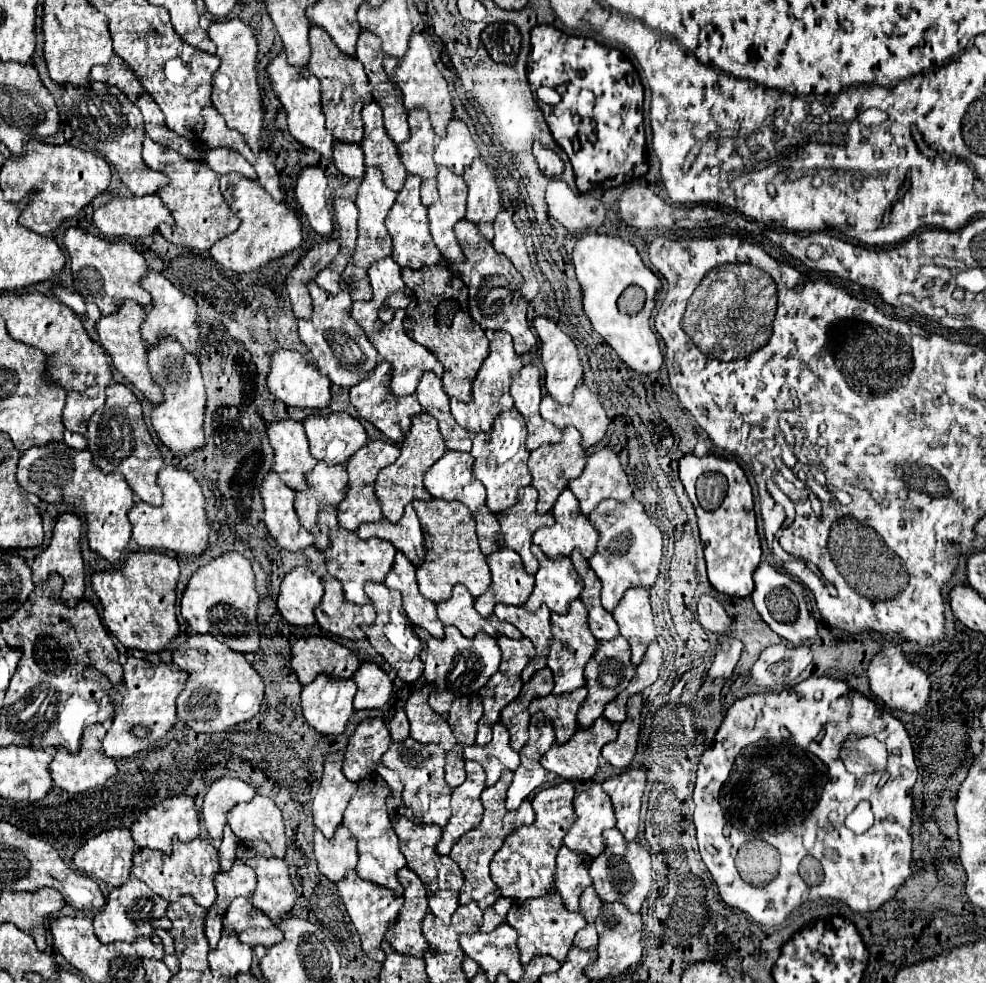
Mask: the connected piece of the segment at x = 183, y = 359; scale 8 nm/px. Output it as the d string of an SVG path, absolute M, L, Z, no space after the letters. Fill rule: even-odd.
M164 337L158 345L148 347L148 369L152 373L152 379L162 387L164 401L152 407L150 421L154 431L158 433L158 439L170 447L172 451L180 451L188 455L190 451L204 445L204 431L202 431L202 417L204 417L204 405L206 405L206 391L204 381L200 375L200 365L196 355L186 353L174 337Z

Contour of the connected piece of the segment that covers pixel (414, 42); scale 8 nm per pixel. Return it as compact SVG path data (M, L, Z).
M414 33L410 37L410 45L404 53L402 59L394 59L394 57L386 57L384 59L384 71L386 75L400 87L402 91L402 97L404 97L404 107L406 109L416 109L416 107L424 107L428 109L430 113L430 121L432 121L432 127L436 131L436 135L444 137L446 135L446 125L448 121L452 119L452 113L454 113L454 107L452 107L452 97L448 93L448 85L446 85L446 79L442 77L442 73L438 71L434 59L432 59L432 53L430 53L430 47L426 43L426 39L418 33Z

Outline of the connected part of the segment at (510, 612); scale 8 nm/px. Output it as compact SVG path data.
M496 605L494 607L494 615L502 621L512 623L516 629L520 629L520 633L524 637L528 637L534 643L536 655L528 661L528 665L522 671L522 679L528 681L532 677L534 671L542 669L546 665L546 657L548 657L548 643L552 639L550 633L550 609L546 609L546 605L542 605L538 611L530 613L524 607L514 607L514 605Z

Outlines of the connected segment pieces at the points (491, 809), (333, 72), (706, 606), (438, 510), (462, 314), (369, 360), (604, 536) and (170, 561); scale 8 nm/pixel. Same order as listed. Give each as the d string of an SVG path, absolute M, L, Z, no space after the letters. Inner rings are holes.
M504 769L502 771L502 777L498 779L498 783L492 785L492 787L486 787L482 791L484 815L482 815L480 825L474 827L470 833L464 833L464 837L460 837L458 843L454 845L454 849L450 851L450 857L456 861L456 865L464 873L464 887L460 891L460 903L476 901L482 909L488 909L490 905L494 905L494 901L500 897L500 889L490 879L488 865L490 865L494 853L502 847L504 839L510 835L510 831L514 831L516 827L532 825L534 823L534 811L532 811L532 805L530 805L528 799L516 811L506 809L506 791L508 791L510 783L512 783L512 771L510 769Z
M320 25L310 27L310 47L312 47L312 53L306 67L310 73L318 77L322 85L322 111L326 117L326 129L330 129L334 139L338 141L360 143L362 131L364 131L360 121L360 111L366 103L372 101L372 91L370 91L362 63L356 57L344 55Z
M702 595L698 599L698 607L696 607L696 613L698 613L698 621L712 633L716 635L722 635L728 631L730 627L730 619L726 615L726 611L722 609L722 605L712 597L712 595Z
M430 499L430 501L412 501L412 507L418 513L426 541L424 543L426 557L416 571L420 593L430 601L440 603L450 597L452 587L456 583L462 583L474 597L482 595L490 587L490 569L486 565L484 553L478 547L474 519L466 509L466 505L462 505L462 501Z
M442 265L422 267L422 269L402 269L402 281L408 289L416 295L416 307L414 311L404 319L406 335L410 335L416 343L430 349L436 359L444 365L442 375L442 387L444 391L458 399L458 401L470 401L470 383L474 379L474 373L480 369L482 361L488 355L488 339L480 325L474 323L474 319L468 313L468 289L466 285L450 275L450 271ZM442 303L454 303L452 311L446 307L442 311Z
M314 281L308 285L314 305L314 315L308 321L298 321L298 335L304 341L304 345L310 349L316 367L322 375L326 375L334 385L340 387L352 387L354 383L362 381L368 371L374 369L378 363L378 351L372 347L366 333L360 329L360 325L350 317L352 299L346 291L340 291L338 295L330 295L324 289L320 289Z
M634 497L630 501L600 501L600 505L590 513L588 519L600 535L598 549L594 557L588 559L588 563L602 581L602 605L604 609L612 611L626 589L636 585L654 585L662 557L662 533L646 515L644 505Z
M132 551L112 573L94 573L92 589L102 601L102 621L128 649L158 653L178 635L176 583L180 567L174 557L156 551Z

